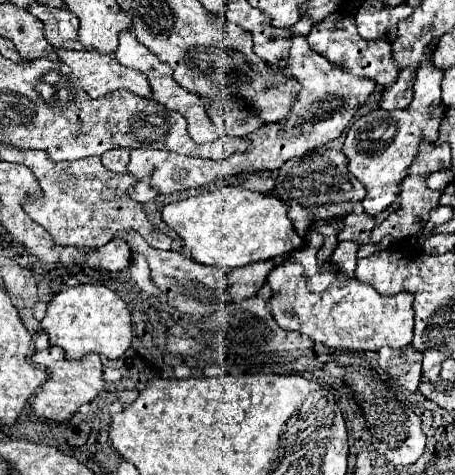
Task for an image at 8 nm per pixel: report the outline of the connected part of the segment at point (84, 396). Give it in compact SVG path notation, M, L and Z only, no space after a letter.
M47 347L45 351L37 351L33 353L31 361L39 367L43 367L47 371L47 381L43 383L41 391L35 395L33 401L33 411L35 415L41 419L51 419L51 421L67 421L71 419L77 409L83 403L93 401L99 391L103 389L105 381L103 381L103 365L101 365L101 357L97 353L89 353L83 359L75 359L69 361L65 359L65 353L61 347Z

